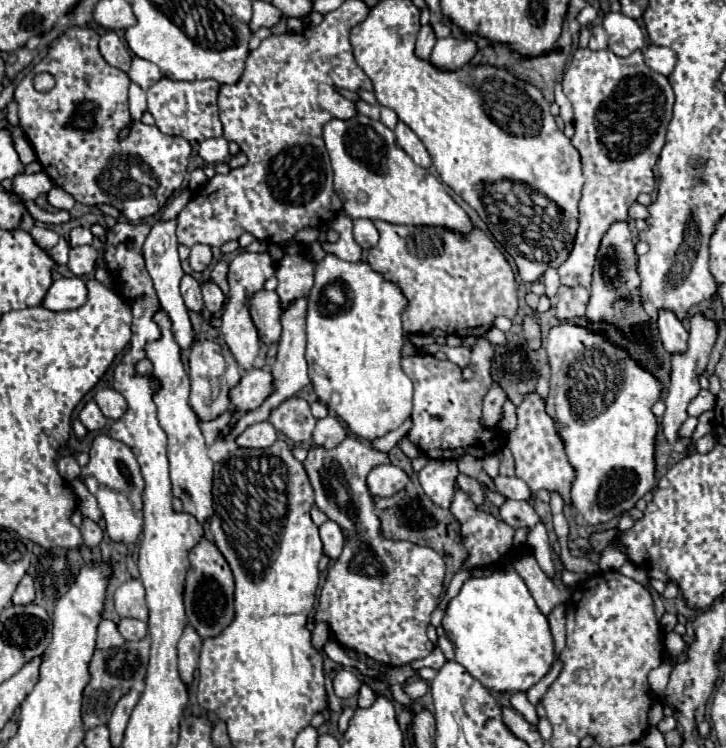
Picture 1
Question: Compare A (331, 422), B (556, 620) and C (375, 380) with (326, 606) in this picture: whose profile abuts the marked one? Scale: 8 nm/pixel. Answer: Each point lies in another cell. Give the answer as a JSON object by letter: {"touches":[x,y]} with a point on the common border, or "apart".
{"A":{"touches":[331,447]},"B":"apart","C":{"touches":[363,439]}}

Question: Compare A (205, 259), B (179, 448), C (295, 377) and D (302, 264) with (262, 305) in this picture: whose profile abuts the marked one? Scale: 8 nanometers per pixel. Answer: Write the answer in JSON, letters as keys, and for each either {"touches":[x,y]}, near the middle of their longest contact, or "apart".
{"A":"apart","B":"apart","C":{"touches":[281,325]},"D":{"touches":[279,299]}}

